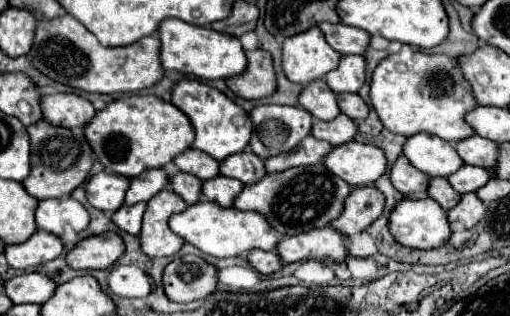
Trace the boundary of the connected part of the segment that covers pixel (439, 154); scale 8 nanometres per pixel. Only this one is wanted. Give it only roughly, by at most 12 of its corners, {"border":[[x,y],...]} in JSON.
{"border":[[426,132],[402,146],[416,170],[430,178],[462,166],[450,142]]}

